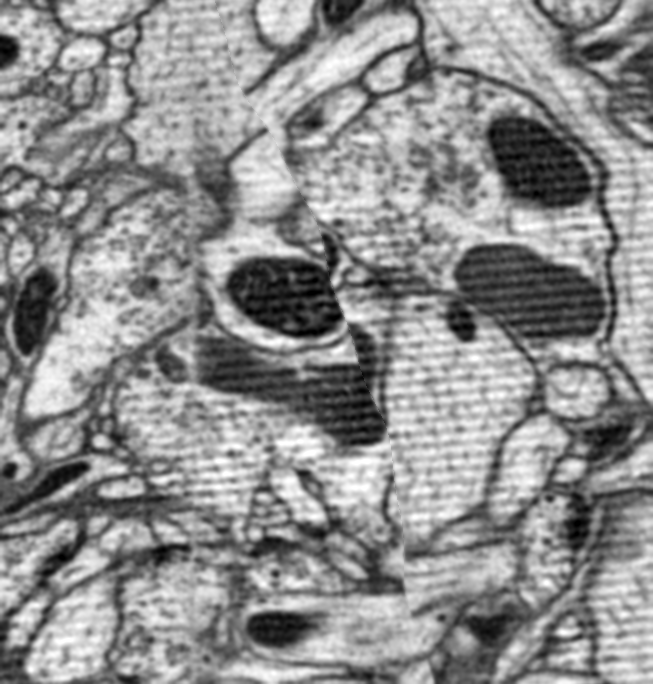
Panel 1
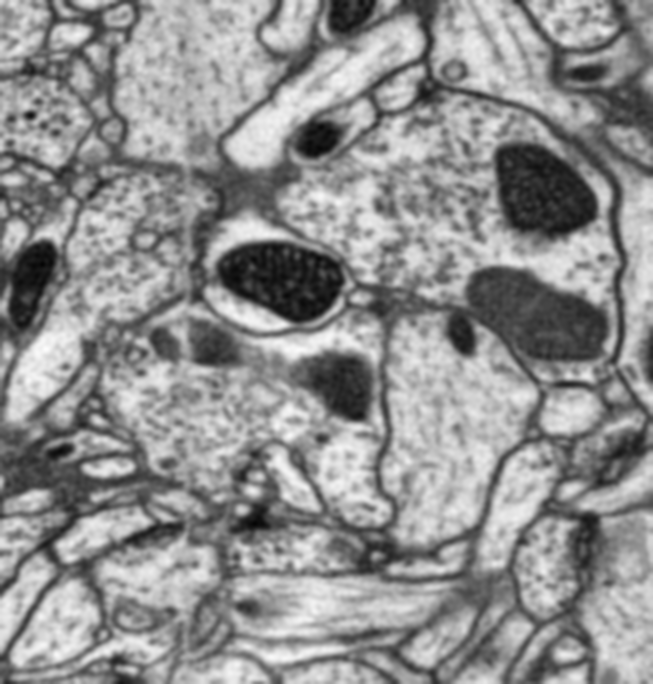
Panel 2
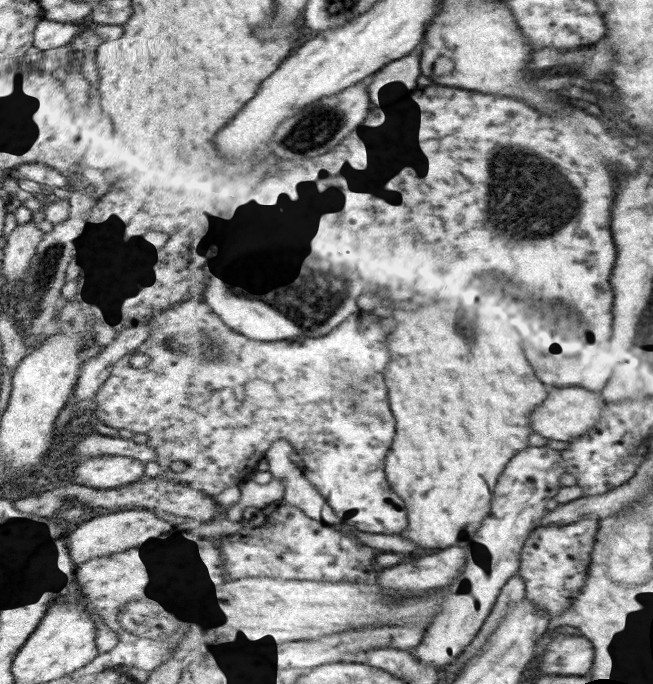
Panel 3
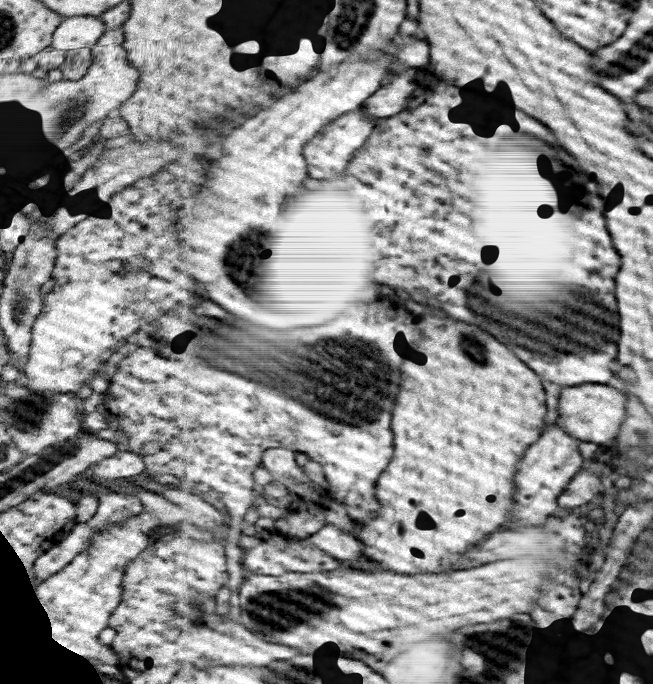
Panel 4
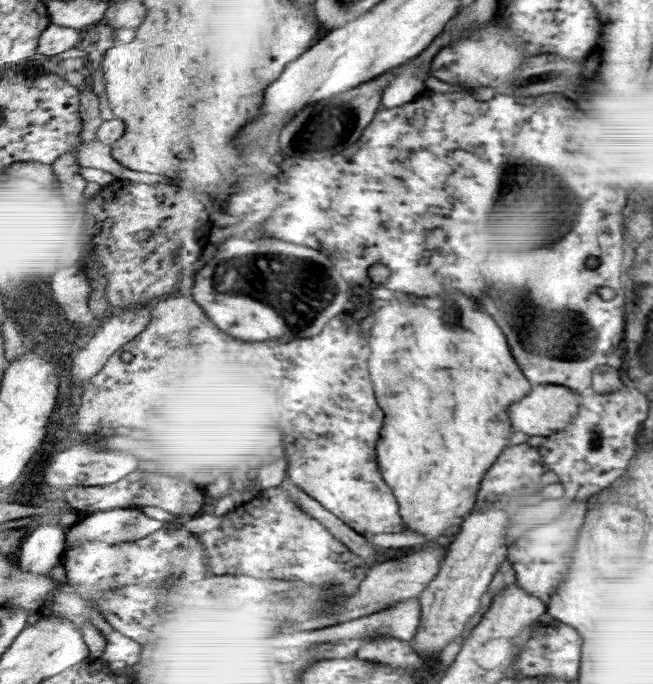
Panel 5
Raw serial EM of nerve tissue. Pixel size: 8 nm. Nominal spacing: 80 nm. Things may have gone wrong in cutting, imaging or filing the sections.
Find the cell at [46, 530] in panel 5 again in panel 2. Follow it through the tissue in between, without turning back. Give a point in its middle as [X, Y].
[11, 606]

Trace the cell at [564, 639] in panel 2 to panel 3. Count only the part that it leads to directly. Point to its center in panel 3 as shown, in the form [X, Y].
[569, 654]

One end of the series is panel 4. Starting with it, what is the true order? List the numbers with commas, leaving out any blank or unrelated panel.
4, 1, 2, 3, 5

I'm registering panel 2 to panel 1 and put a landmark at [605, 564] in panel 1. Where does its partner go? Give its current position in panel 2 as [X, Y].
[612, 585]

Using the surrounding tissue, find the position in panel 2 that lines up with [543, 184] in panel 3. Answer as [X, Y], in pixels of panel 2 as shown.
[552, 188]

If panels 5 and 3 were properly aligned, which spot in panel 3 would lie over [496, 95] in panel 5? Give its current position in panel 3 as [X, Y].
[487, 91]

